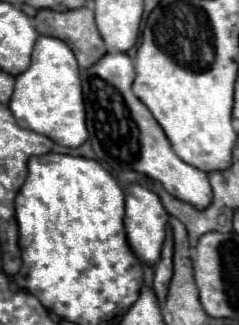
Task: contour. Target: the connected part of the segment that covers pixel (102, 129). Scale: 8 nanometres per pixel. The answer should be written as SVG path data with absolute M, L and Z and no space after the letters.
M107 53L89 69L81 71L83 97L87 109L87 129L93 151L115 171L137 171L159 183L165 191L195 209L203 211L213 201L213 191L207 173L181 161L165 131L155 121L151 111L133 95L131 85L135 79L135 67L127 53Z

